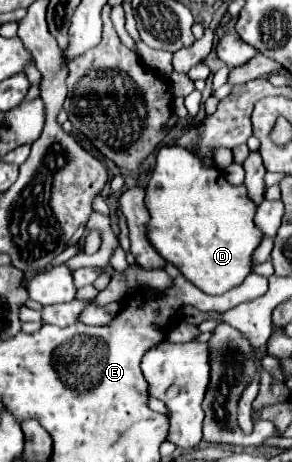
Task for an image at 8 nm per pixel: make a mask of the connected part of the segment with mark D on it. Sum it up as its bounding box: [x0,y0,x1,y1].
[144,145,264,295]

